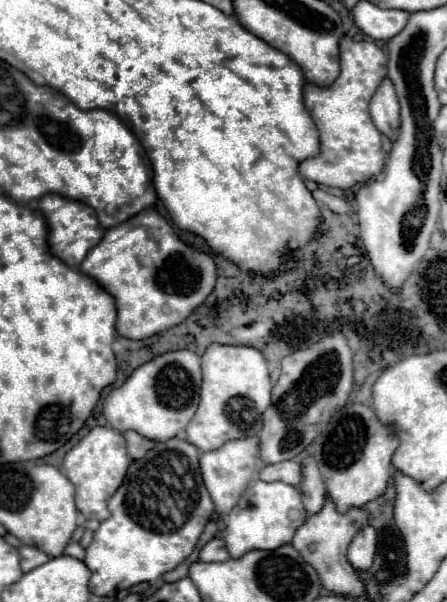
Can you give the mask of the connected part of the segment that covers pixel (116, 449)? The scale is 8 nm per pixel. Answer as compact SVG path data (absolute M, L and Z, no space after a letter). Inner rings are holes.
M94 427L76 447L72 447L66 453L62 463L62 473L74 483L76 507L86 519L96 519L96 521L108 519L110 511L106 503L124 481L130 461L132 459L126 453L126 441L122 433L112 427Z

